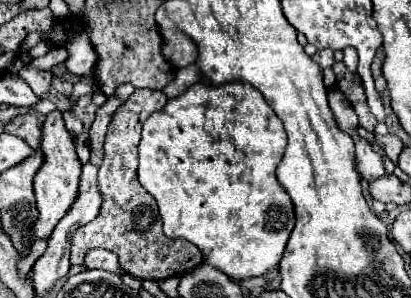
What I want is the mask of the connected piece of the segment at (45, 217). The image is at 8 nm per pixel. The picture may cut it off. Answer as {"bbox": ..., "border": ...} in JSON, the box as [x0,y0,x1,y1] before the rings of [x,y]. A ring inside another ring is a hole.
{"bbox":[30,111,80,241],"border":[[[60,111],[48,113],[44,125],[42,125],[42,143],[40,149],[44,153],[44,163],[40,171],[34,177],[34,193],[36,193],[36,207],[38,207],[38,219],[32,227],[30,241],[48,239],[52,229],[56,227],[58,219],[66,215],[66,211],[72,207],[78,195],[78,181],[80,181],[80,159],[74,149],[72,135],[64,127],[64,119]]]}

